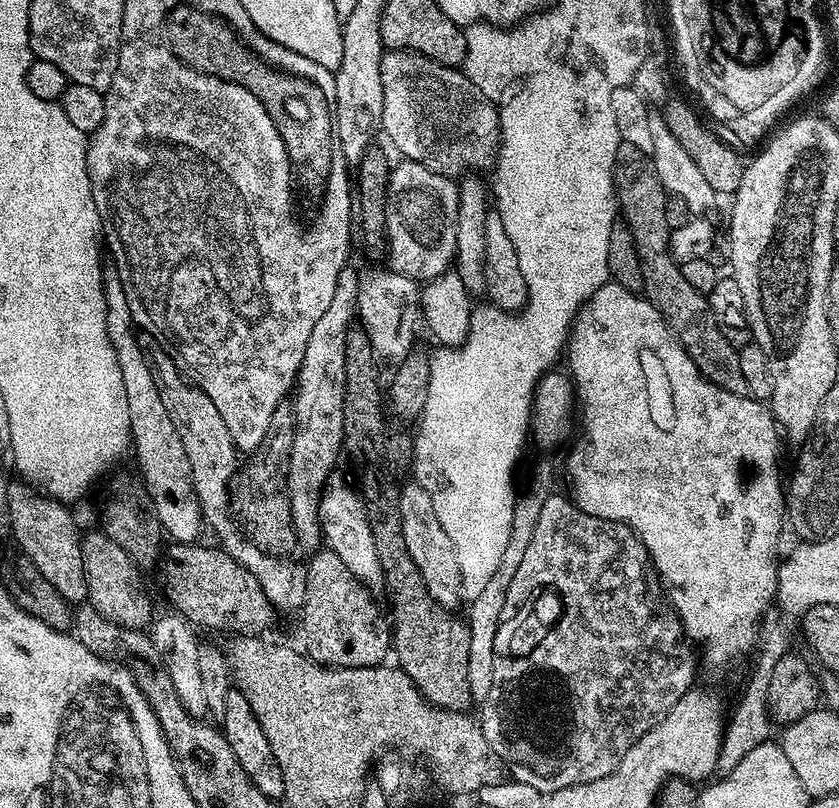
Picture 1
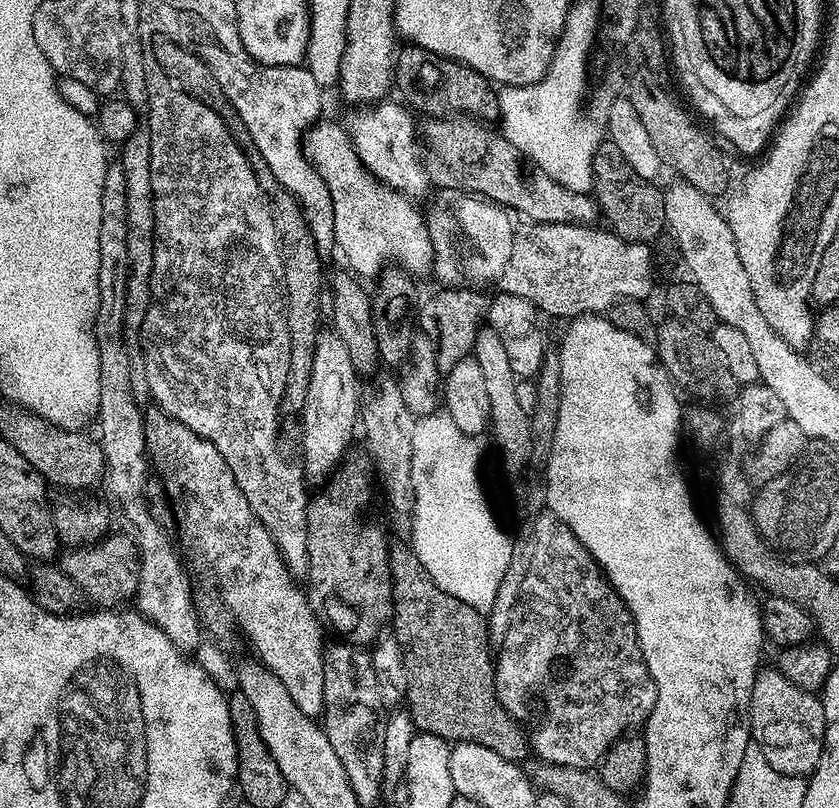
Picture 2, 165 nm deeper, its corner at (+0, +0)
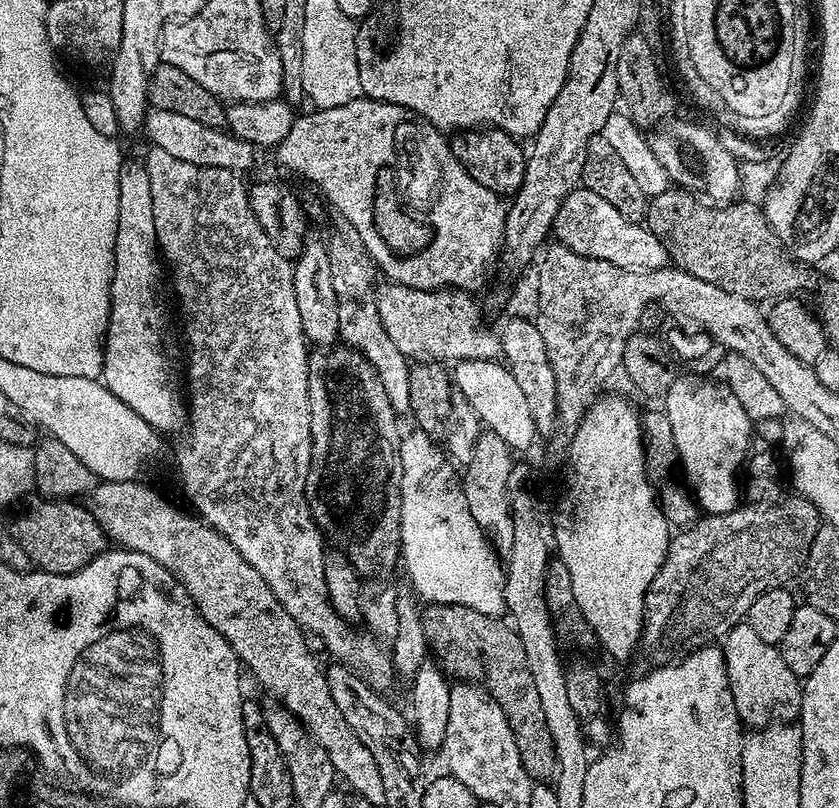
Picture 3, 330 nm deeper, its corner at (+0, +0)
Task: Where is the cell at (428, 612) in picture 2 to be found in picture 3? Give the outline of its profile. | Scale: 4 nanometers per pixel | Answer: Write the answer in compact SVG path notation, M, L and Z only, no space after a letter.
M428 604L422 615L429 653L441 671L453 681L483 686L506 714L506 722L510 722L510 730L514 734L514 742L518 742L518 754L522 758L522 766L526 766L526 774L530 774L536 782L551 781L556 775L554 738L550 738L550 726L546 726L546 714L542 711L542 702L538 698L538 686L534 686L534 674L530 674L526 650L516 629L503 619L478 614L478 610L457 604Z

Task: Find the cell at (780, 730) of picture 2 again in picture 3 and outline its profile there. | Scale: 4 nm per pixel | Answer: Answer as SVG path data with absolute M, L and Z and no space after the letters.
M741 622L723 637L724 661L728 667L730 694L734 694L734 706L745 725L764 726L770 718L796 718L800 715L801 677L786 666L779 647L758 638L746 622Z

